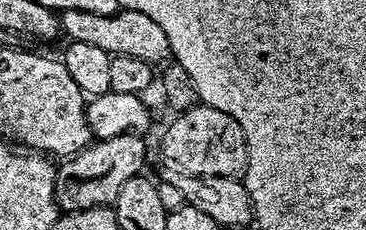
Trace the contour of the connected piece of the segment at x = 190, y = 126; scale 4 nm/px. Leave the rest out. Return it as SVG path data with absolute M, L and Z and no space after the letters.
M195 102L173 117L174 121L162 132L162 156L177 171L188 176L233 176L241 177L248 162L248 146L240 122L224 110L208 104Z

